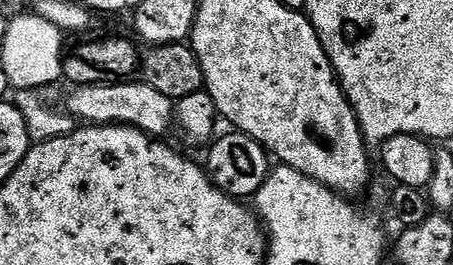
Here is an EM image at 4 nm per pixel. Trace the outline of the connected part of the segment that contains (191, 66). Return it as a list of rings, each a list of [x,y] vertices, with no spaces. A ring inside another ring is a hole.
[[[99,39],[96,43],[83,43],[79,47],[79,59],[91,67],[68,66],[65,75],[68,80],[76,79],[74,81],[76,84],[86,85],[100,82],[99,71],[104,71],[107,74],[104,76],[107,77],[131,77],[134,76],[131,74],[140,67],[143,70],[142,82],[153,85],[153,89],[165,93],[165,97],[169,97],[173,101],[204,90],[203,70],[199,59],[186,42],[160,43],[148,46],[146,50],[143,60],[139,63],[139,51],[127,39]]]

